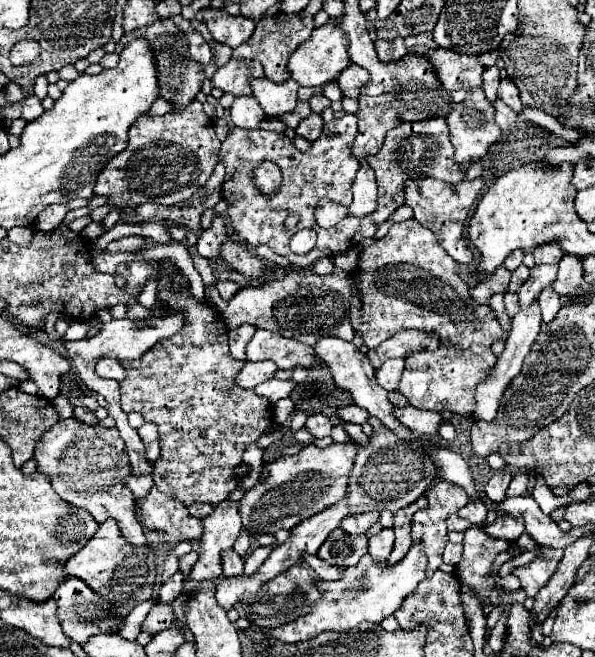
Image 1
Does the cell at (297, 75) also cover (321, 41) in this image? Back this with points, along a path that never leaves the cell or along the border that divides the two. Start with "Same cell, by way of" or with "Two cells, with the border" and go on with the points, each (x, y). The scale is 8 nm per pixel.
Same cell, by way of (313, 62)

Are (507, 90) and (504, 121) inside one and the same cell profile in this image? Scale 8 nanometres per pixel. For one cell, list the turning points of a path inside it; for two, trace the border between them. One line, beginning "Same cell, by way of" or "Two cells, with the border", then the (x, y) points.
Two cells, with the border (498, 98), (520, 116)

